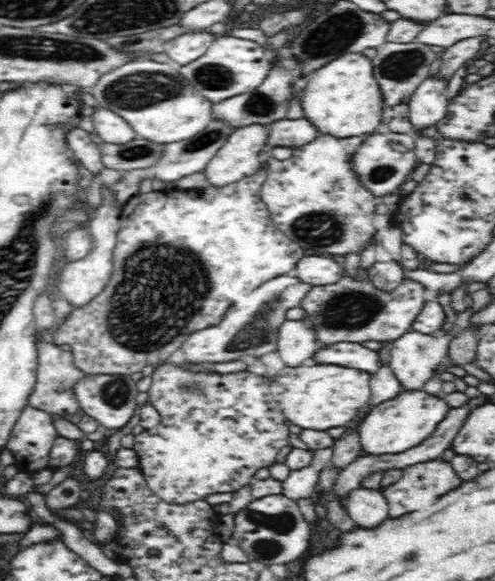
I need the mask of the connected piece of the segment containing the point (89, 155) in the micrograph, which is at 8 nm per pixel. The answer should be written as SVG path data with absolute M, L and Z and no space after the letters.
M67 127L65 142L67 148L74 153L75 159L90 172L103 169L101 152L97 150L97 144L91 140L89 132L80 127Z

